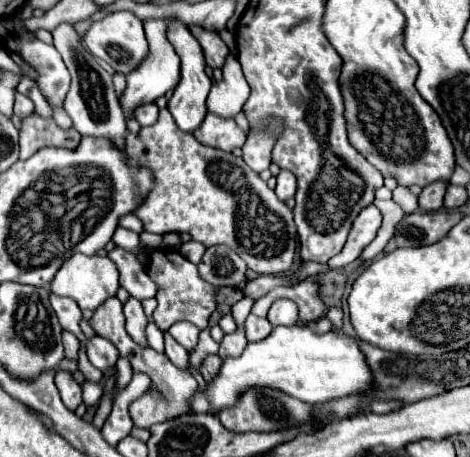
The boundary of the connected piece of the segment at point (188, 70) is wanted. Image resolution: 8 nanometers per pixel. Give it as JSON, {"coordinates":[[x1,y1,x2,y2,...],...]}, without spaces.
{"coordinates":[[175,20,169,26,169,34,167,36,169,36,171,44,175,46,179,58,181,58,181,80,175,86,175,92,169,98,167,108,173,114,173,118,175,118,175,122,177,122,177,126,181,130,193,132,197,126,201,126,201,122,203,122,203,118,207,114,205,100,207,100,207,94,211,90,211,78,205,74,205,58,203,58,203,52,201,52,199,42,193,38,193,34,189,32,189,28,181,20]]}

